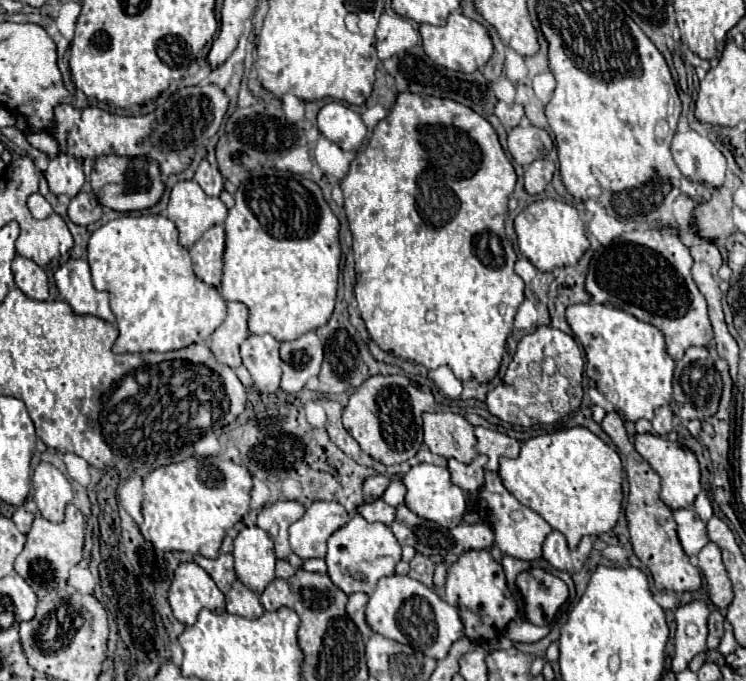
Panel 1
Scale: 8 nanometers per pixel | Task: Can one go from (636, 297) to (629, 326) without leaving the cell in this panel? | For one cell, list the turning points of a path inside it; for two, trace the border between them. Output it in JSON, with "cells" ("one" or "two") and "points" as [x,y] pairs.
{"cells":"two","points":[[595,303],[624,310],[624,312],[629,312],[638,320],[642,320],[642,322],[657,326],[664,333],[666,342]]}

